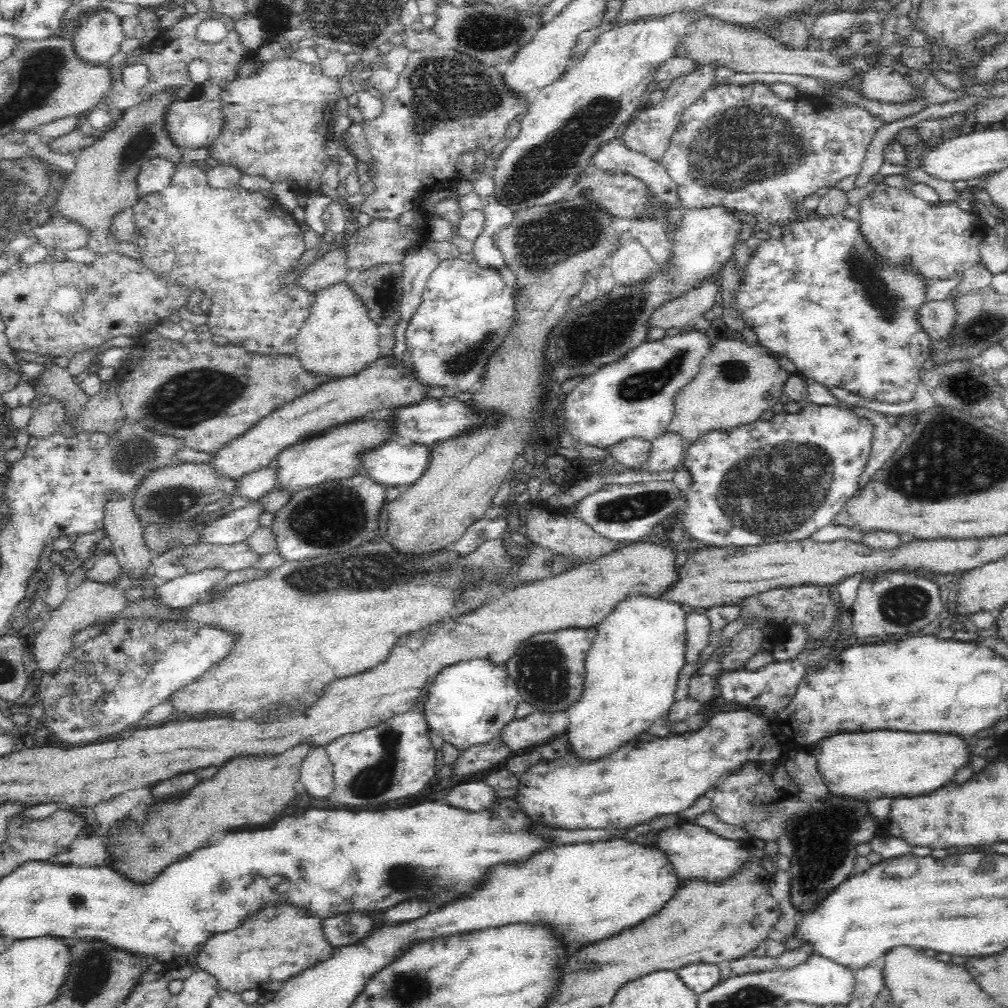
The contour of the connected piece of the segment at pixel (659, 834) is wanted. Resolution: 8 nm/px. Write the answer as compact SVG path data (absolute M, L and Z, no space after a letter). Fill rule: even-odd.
M675 824L672 827L654 832L654 846L660 849L674 865L678 877L685 883L690 879L707 878L718 880L736 873L740 862L748 860L748 849L739 840L731 840L708 828L690 824Z

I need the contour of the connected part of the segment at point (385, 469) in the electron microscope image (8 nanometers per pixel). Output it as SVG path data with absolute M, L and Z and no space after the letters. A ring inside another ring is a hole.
M402 441L392 442L380 447L379 450L372 451L366 457L366 463L362 470L363 474L370 475L380 484L402 487L407 489L429 469L431 463L432 444L420 444L419 442L404 443Z

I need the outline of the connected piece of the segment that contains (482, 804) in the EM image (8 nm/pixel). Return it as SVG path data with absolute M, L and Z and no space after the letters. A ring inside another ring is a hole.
M471 781L458 784L454 790L450 790L450 794L446 796L446 802L456 808L478 812L480 809L488 808L496 796L496 791L487 783Z

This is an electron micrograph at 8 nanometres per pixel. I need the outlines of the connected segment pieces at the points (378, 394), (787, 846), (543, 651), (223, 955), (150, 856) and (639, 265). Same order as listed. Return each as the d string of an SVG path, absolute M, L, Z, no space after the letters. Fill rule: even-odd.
M389 357L377 359L360 372L344 378L328 379L314 392L271 412L239 439L217 451L210 462L227 473L231 479L240 479L248 472L268 466L288 447L318 437L336 425L348 423L354 418L359 419L364 414L381 408L394 411L420 403L426 396L426 389L410 375L404 374L398 360Z
M748 766L742 774L730 775L721 780L710 794L711 810L719 820L734 824L752 838L764 842L776 842L779 854L788 856L791 868L791 897L797 908L816 904L830 888L852 875L856 846L884 834L884 822L880 823L870 812L872 800L856 800L840 792L826 792L824 796L802 797L778 790L778 798L764 798L758 804L750 802L750 792L756 792L761 773ZM744 774L744 786L742 786Z
M596 626L564 628L554 632L534 634L520 644L522 648L508 660L508 674L520 684L520 698L534 706L534 710L556 712L567 710L583 695L585 659L590 651Z
M264 904L242 918L240 926L216 933L198 951L197 964L217 978L220 989L240 995L244 990L261 990L266 996L278 992L283 984L332 958L336 946L327 939L320 918L294 904Z
M298 745L280 756L234 758L232 762L224 764L214 778L196 784L182 796L148 804L142 822L128 818L128 822L118 822L106 832L104 842L100 843L104 845L104 860L108 860L108 864L103 866L108 866L136 886L150 884L164 868L186 858L186 852L210 846L210 836L214 836L214 832L242 832L248 824L266 824L274 820L276 814L286 808L286 802L292 802L295 796L294 782L299 780L302 761L310 749L308 746Z
M627 232L619 238L617 248L610 257L609 264L616 283L638 280L650 270L657 268L657 262L654 262L650 251L642 243L626 244L628 240L634 242L635 239Z

